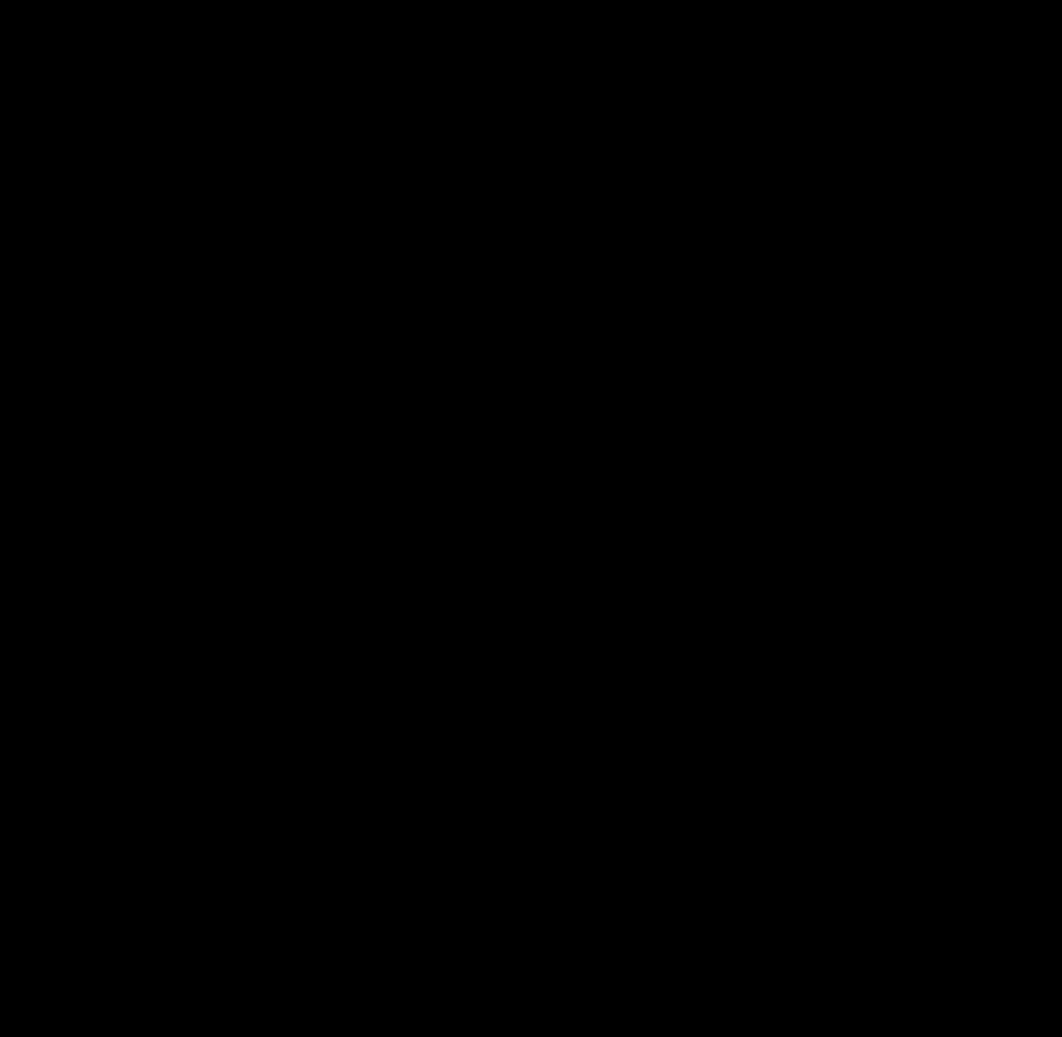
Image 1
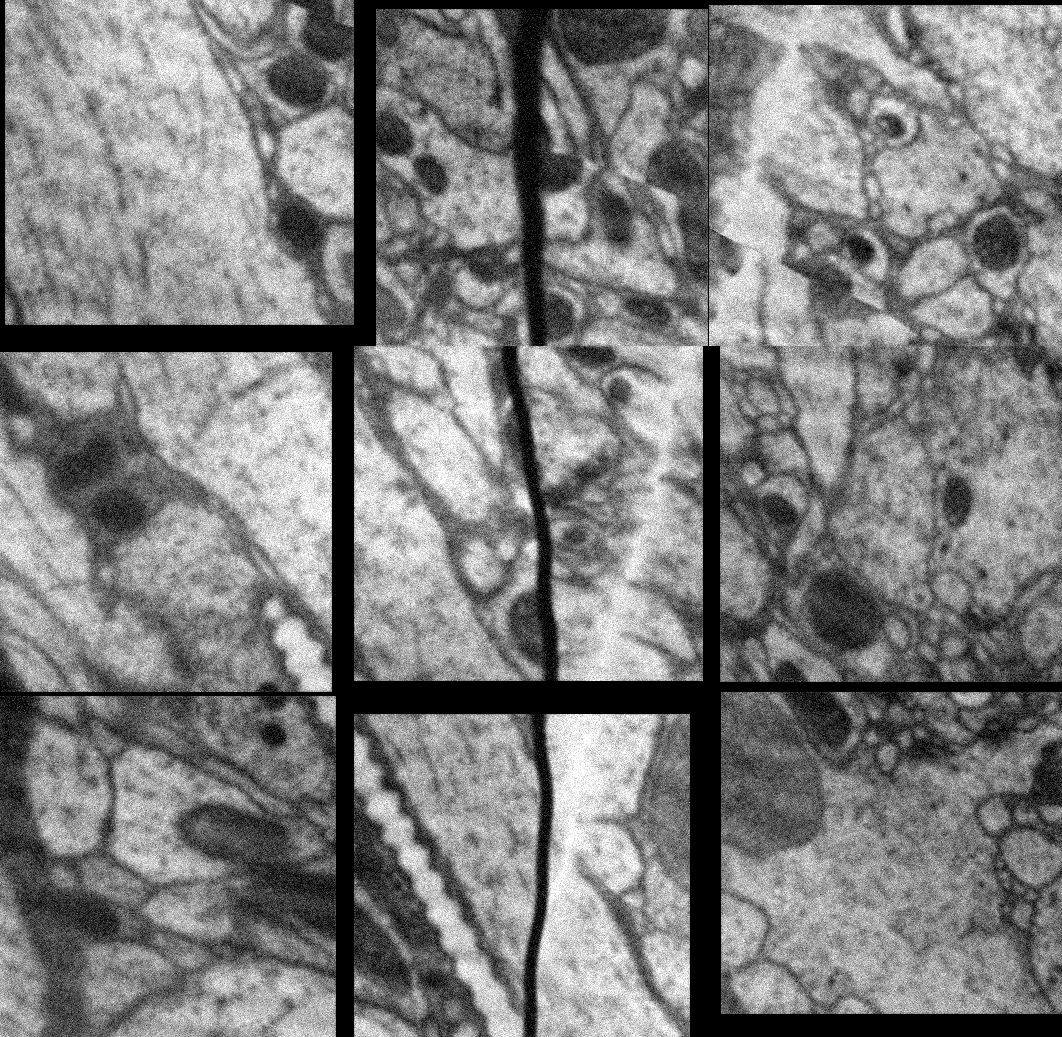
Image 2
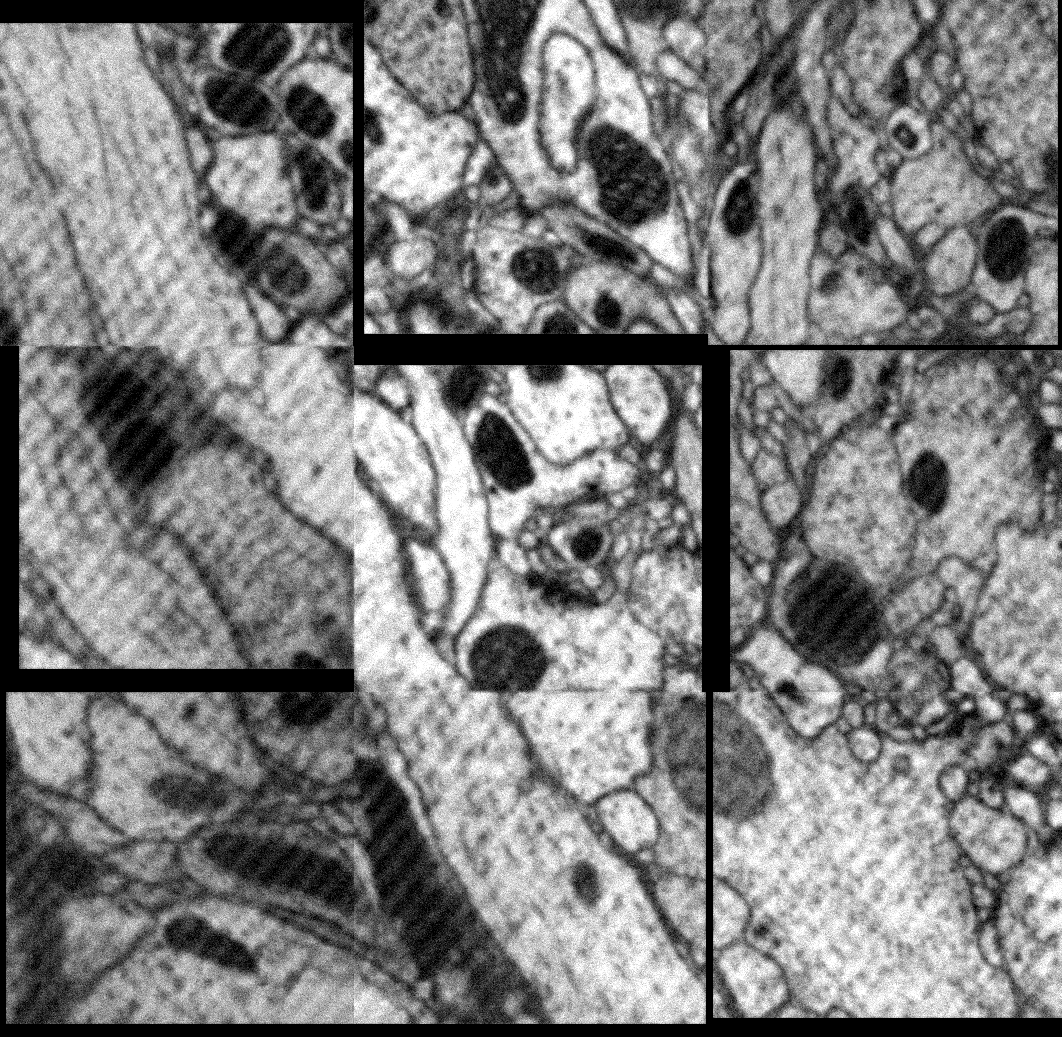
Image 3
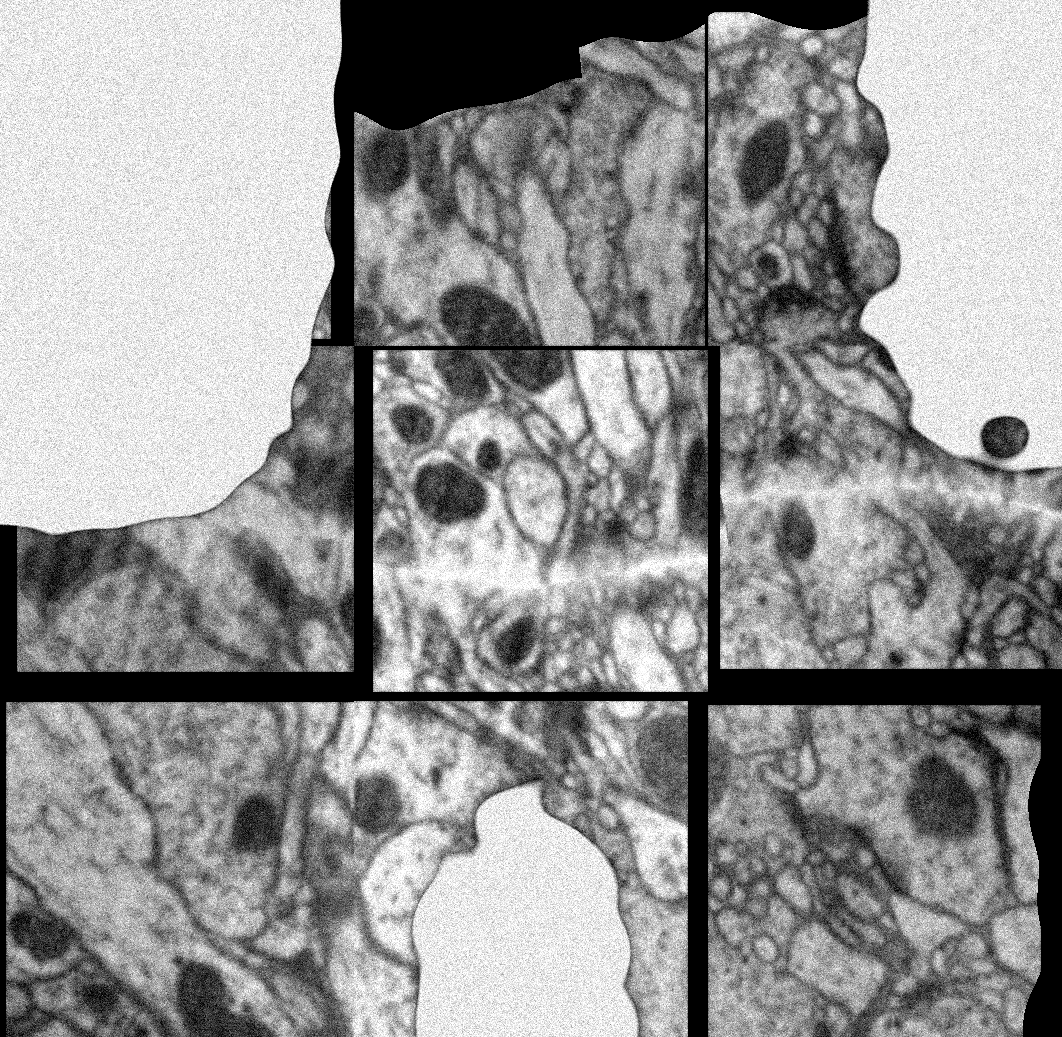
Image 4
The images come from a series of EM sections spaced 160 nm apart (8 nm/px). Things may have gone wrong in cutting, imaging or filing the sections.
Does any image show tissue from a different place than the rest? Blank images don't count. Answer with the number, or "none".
none

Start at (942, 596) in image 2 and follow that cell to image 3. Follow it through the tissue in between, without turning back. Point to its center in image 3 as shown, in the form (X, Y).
(967, 583)

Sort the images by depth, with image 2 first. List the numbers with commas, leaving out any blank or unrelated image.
2, 3, 4

